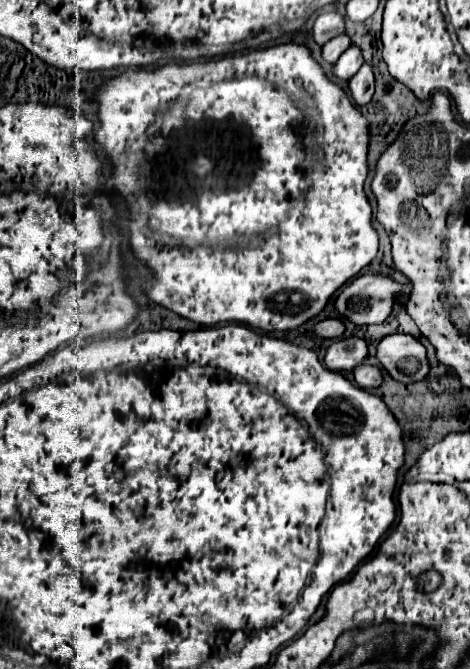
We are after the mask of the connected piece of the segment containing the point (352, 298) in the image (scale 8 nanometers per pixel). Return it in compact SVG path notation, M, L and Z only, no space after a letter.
M362 274L354 278L336 298L336 310L354 324L384 322L402 294L404 284L382 274Z

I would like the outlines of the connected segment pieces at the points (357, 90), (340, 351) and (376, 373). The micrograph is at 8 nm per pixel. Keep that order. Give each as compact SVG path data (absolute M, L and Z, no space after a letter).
M364 64L352 78L350 78L350 92L358 106L368 104L374 96L374 72L368 64Z
M344 336L344 338L338 338L330 344L324 364L330 370L342 372L342 370L356 368L366 356L368 356L366 340L362 340L358 336Z
M360 364L354 370L354 380L360 388L372 390L378 388L382 384L382 370L378 366L368 366L368 364Z

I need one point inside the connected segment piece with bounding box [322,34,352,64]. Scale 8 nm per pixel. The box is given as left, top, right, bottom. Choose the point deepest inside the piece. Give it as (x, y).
(333, 48)

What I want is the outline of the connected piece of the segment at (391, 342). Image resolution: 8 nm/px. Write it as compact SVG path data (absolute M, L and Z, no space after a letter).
M390 334L382 338L378 344L378 360L388 374L402 384L420 382L430 372L426 348L410 334Z

